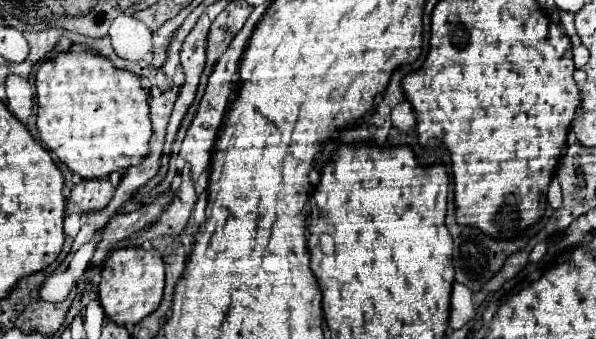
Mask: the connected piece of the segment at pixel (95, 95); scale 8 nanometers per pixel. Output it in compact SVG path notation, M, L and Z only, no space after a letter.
M88 51L58 53L54 59L40 65L36 75L38 97L38 133L46 147L76 175L82 179L104 179L110 173L124 173L128 167L140 165L150 153L148 141L152 135L148 95L140 87L140 79L112 65L102 55Z

